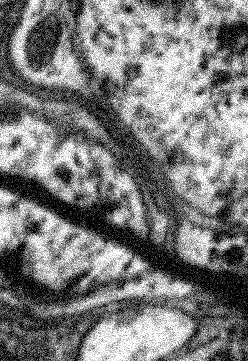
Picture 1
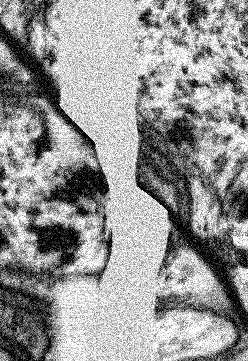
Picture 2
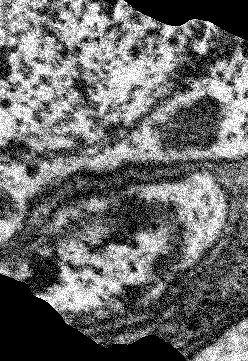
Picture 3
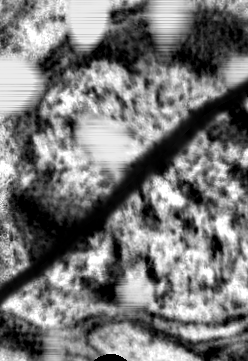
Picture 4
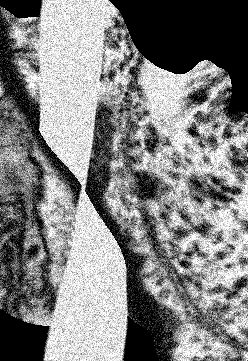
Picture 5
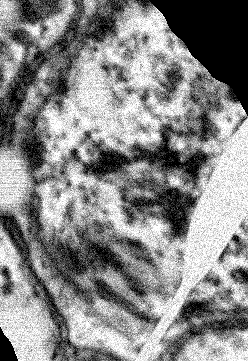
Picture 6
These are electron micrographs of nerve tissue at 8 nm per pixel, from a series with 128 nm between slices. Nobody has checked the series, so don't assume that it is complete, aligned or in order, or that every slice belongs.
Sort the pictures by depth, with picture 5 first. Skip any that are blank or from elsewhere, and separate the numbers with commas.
5, 3, 2, 1, 6, 4

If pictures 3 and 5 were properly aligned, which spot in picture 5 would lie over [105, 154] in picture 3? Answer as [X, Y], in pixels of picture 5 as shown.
[140, 208]

